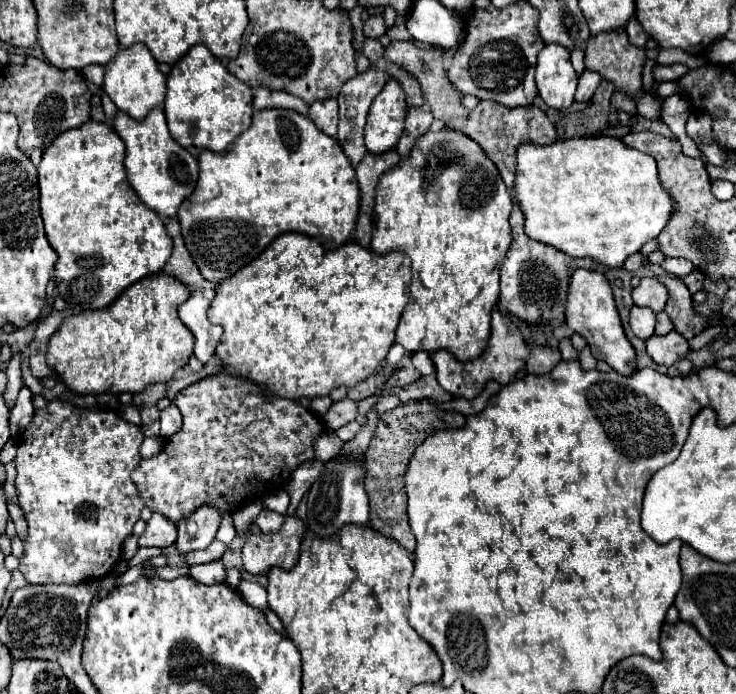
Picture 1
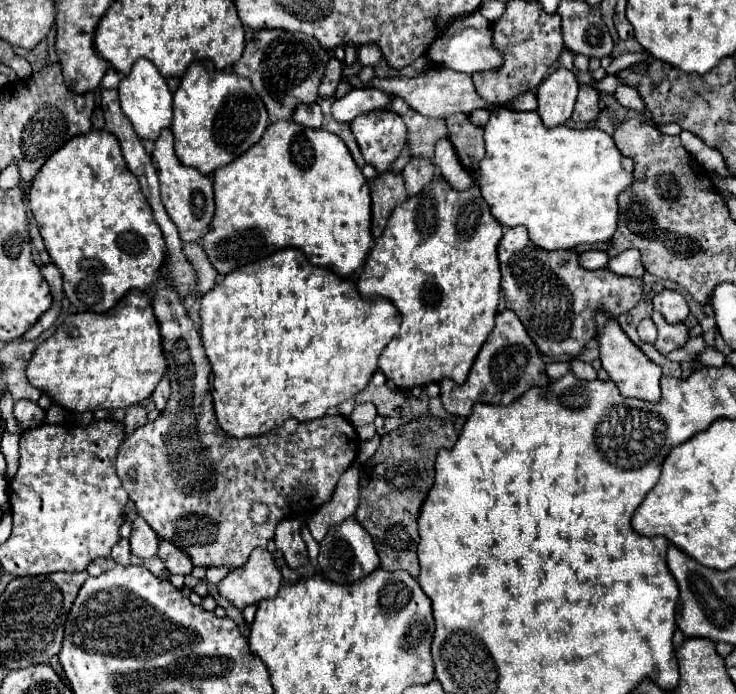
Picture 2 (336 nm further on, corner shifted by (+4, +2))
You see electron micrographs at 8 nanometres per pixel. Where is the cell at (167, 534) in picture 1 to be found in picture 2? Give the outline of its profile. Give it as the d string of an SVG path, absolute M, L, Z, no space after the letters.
M137 516L131 524L131 536L129 536L129 544L131 544L131 554L139 556L139 558L151 558L157 552L159 546L159 536L155 536L155 532L151 532L151 526Z

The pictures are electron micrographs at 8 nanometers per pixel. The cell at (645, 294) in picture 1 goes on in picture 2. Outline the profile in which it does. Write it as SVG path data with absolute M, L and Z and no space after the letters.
M663 290L653 298L653 308L665 316L669 324L683 322L689 316L687 300L675 290Z

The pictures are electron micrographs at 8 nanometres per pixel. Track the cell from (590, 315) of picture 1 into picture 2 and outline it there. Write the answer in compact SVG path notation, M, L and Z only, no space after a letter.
M603 312L597 314L597 324L599 324L599 344L601 344L601 364L605 368L605 372L609 374L609 378L617 384L619 392L625 398L639 398L645 402L659 402L661 398L661 366L657 366L655 362L651 362L629 338L627 334L621 330L621 326L617 324L615 318L607 318Z

